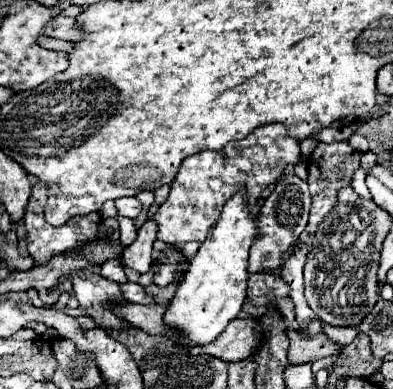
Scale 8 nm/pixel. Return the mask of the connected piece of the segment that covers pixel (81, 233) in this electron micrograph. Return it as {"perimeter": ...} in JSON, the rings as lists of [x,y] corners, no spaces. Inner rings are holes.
{"perimeter":[[[36,183],[32,187],[32,195],[28,199],[28,207],[24,213],[24,225],[26,225],[26,249],[30,251],[30,255],[34,257],[34,261],[38,265],[48,263],[54,255],[68,251],[70,247],[74,247],[76,243],[88,243],[92,239],[96,239],[98,235],[98,227],[100,227],[100,215],[98,213],[90,213],[86,217],[76,217],[70,219],[68,225],[60,225],[60,227],[52,227],[46,223],[44,219],[44,205],[46,205],[46,197],[48,197],[48,187],[44,183]]]}

